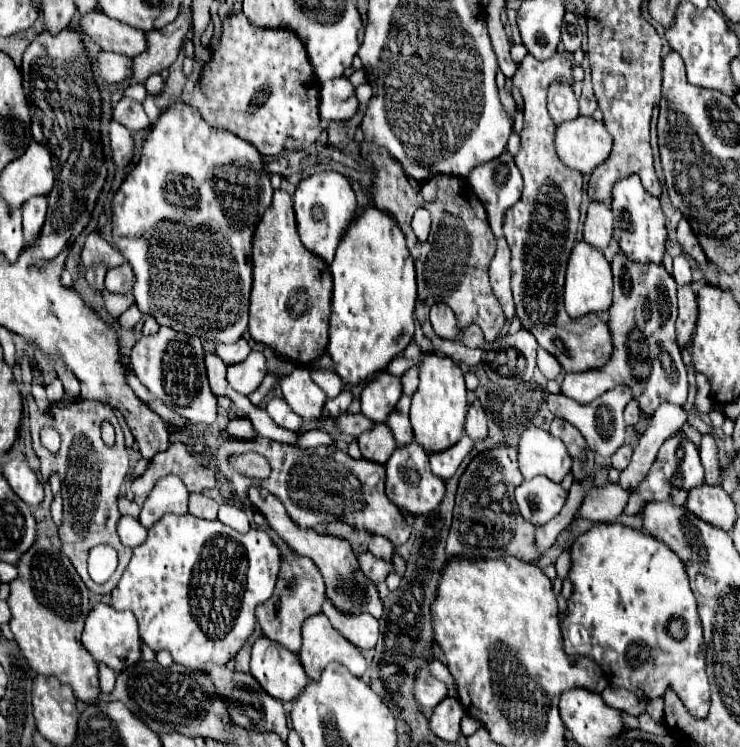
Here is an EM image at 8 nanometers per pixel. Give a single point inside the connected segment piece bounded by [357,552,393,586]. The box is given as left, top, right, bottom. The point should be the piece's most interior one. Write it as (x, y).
(375, 570)

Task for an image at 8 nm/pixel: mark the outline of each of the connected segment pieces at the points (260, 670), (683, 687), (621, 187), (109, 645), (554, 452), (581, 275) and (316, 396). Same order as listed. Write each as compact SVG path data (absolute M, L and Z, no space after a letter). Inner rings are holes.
M267 636L257 638L253 644L251 674L267 694L279 700L297 698L307 684L299 656Z
M595 524L589 532L581 534L571 550L571 570L569 570L569 578L573 582L573 596L567 600L567 614L561 622L561 634L563 634L563 650L567 654L581 654L587 658L593 658L605 672L605 678L611 686L615 688L625 688L631 694L635 694L639 700L651 700L651 698L659 698L665 694L667 688L675 690L675 694L683 700L683 704L691 710L693 716L697 718L705 718L707 710L709 710L709 680L705 674L705 642L703 642L703 630L701 630L701 622L697 616L697 602L695 596L689 588L689 578L685 572L685 566L681 562L681 558L673 552L667 550L667 546L663 546L663 542L659 542L657 538L651 538L651 534L645 534L641 530L633 530L627 528L623 524Z
M631 174L627 178L621 178L613 186L613 200L611 200L611 212L615 218L613 224L613 238L617 240L619 248L633 260L633 262L661 262L665 252L665 216L659 206L659 198L653 194L647 194L643 190L643 184L639 182L637 174Z
M95 604L89 610L89 614L85 618L85 628L83 628L81 642L97 662L105 662L109 668L113 668L117 672L135 664L141 656L141 648L139 648L141 638L139 638L139 632L137 632L135 616L127 610L125 612L115 610L109 604Z
M527 426L519 438L519 470L525 480L533 476L547 476L553 482L561 482L571 474L573 458L559 438L537 426Z
M575 242L571 250L571 258L567 262L567 274L565 274L565 292L563 292L565 308L571 318L583 316L587 312L601 312L611 306L613 300L613 278L611 278L611 266L605 260L601 250L595 250L595 246L587 246L587 242Z
M295 368L289 376L281 378L281 390L285 402L305 420L317 420L327 400L323 390L311 380L305 368Z

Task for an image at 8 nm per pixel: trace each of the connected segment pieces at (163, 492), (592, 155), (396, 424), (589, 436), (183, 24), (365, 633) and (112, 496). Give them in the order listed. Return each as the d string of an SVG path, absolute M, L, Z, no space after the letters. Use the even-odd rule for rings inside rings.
M175 476L161 478L155 484L155 490L151 490L151 494L147 496L141 508L139 522L145 528L151 528L165 514L177 514L177 516L187 514L187 498L189 498L189 492L183 486L183 482L179 482L179 478Z
M577 116L573 120L561 122L555 128L555 148L557 148L557 156L561 158L561 162L581 174L591 174L595 170L595 166L599 166L603 162L603 158L609 156L613 146L613 138L609 136L609 132L605 130L605 126L589 116Z
M401 396L395 410L389 414L389 418L385 422L391 428L393 438L395 438L399 448L413 440L413 430L411 430L411 420L409 420L409 406L411 406L411 398Z
M615 386L615 388L607 390L605 394L601 394L597 400L593 400L589 404L579 404L573 398L567 398L565 394L549 394L547 396L547 406L555 416L561 416L567 422L571 422L573 426L577 426L581 430L581 434L585 436L589 448L595 454L605 458L605 456L615 454L617 448L621 448L625 444L623 410L625 410L629 400L631 400L631 390L627 390L627 386Z
M183 10L169 26L147 32L147 50L133 60L131 78L127 78L127 82L121 82L117 86L141 84L151 74L159 74L161 70L169 68L177 58L181 42L189 30L189 22L191 18L187 16L187 10Z
M329 598L323 602L321 612L357 648L369 650L369 648L373 648L377 644L379 622L371 614L343 614L343 612L335 610L335 606L331 606Z
M23 354L19 356L19 368L23 374L23 388L27 392L27 404L29 404L29 422L31 422L31 434L33 434L33 448L35 454L41 458L41 474L43 480L49 480L53 476L53 472L57 472L61 476L63 482L63 502L67 506L67 524L59 526L59 538L63 542L63 552L71 558L75 570L79 572L79 576L83 578L85 586L97 594L109 594L123 570L127 568L129 560L131 560L131 548L123 546L119 542L119 536L115 532L115 524L119 520L119 508L117 508L117 496L119 496L119 488L127 476L129 470L129 456L127 456L127 448L125 448L125 436L123 430L115 418L115 412L111 406L107 406L105 402L99 400L87 400L87 398L77 398L71 402L55 402L49 406L47 412L41 412L35 398L31 396L31 366L29 366L29 358ZM109 420L115 426L117 432L117 440L113 448L107 448L101 440L101 422ZM43 426L53 426L55 430L59 430L61 434L61 450L57 454L49 452L41 440L39 440L39 430ZM97 544L109 544L117 550L119 554L119 566L115 570L115 574L105 582L105 584L95 584L91 580L91 576L87 574L87 552L89 548L97 546Z

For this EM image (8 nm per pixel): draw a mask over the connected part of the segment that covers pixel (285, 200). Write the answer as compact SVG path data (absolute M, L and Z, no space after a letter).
M275 190L273 202L257 224L253 236L253 290L249 304L251 338L271 346L287 360L309 364L327 350L329 314L329 264L303 246L297 234L291 196L283 190Z

